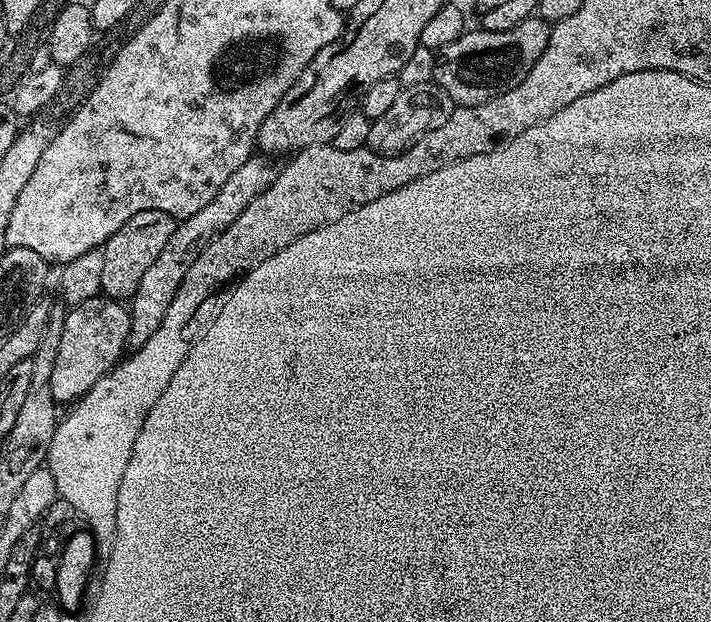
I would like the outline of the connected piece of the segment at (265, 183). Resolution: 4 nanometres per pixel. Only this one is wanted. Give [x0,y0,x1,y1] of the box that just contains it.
[129,154,278,349]

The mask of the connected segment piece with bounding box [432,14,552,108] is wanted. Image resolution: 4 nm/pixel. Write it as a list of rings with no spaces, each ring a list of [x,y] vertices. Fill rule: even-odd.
[[[535,14],[526,18],[526,22],[518,22],[518,26],[511,30],[475,31],[465,31],[463,36],[450,42],[450,46],[440,49],[432,75],[441,92],[450,94],[453,105],[466,108],[518,86],[518,82],[522,82],[522,78],[534,70],[534,62],[542,58],[542,50],[546,50],[546,42],[552,33],[549,24]]]

